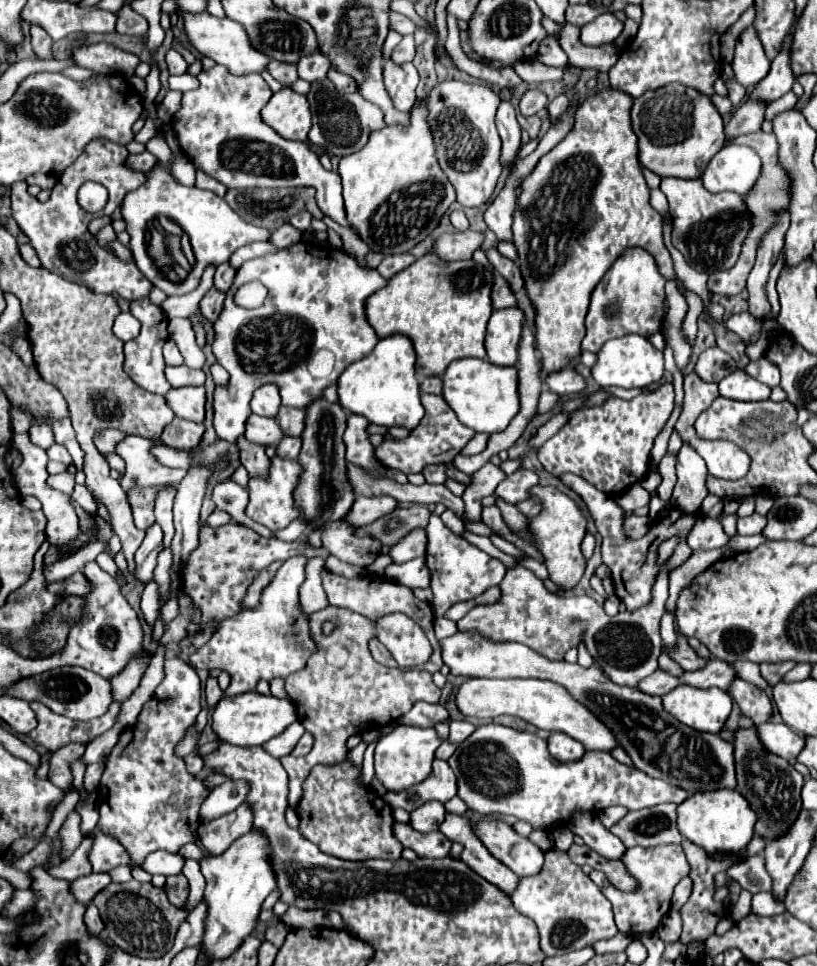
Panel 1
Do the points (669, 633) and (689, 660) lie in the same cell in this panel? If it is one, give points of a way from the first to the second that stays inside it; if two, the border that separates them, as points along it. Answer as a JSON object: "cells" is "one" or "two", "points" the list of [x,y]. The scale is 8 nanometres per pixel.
{"cells":"two","points":[[663,645],[668,645],[671,648],[675,648],[677,645],[678,632]]}

